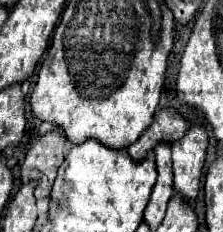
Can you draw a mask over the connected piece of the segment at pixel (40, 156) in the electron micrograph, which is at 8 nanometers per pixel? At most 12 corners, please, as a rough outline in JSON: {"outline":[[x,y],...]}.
{"outline":[[60,128],[36,138],[22,164],[22,182],[48,196],[64,160]]}

